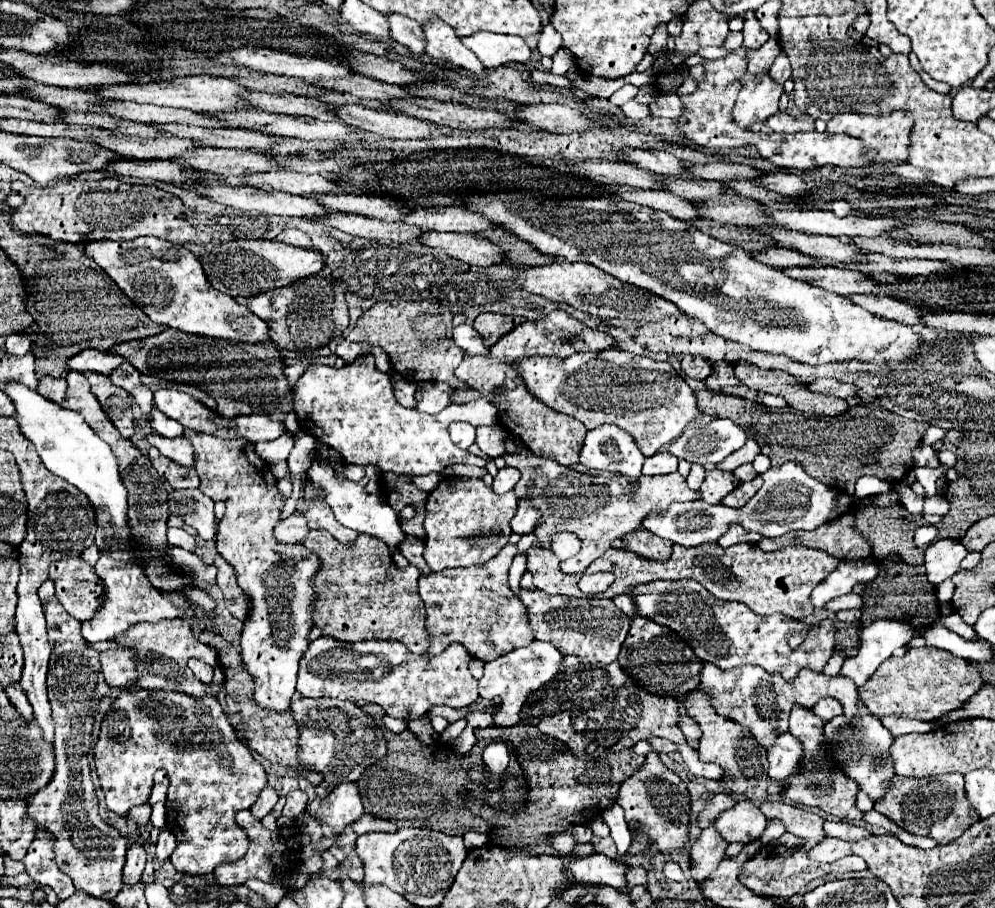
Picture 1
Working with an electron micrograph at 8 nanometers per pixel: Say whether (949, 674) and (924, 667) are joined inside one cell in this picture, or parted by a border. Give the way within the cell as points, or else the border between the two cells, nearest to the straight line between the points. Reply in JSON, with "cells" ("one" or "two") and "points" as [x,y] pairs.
{"cells":"one","points":[[935,676]]}

